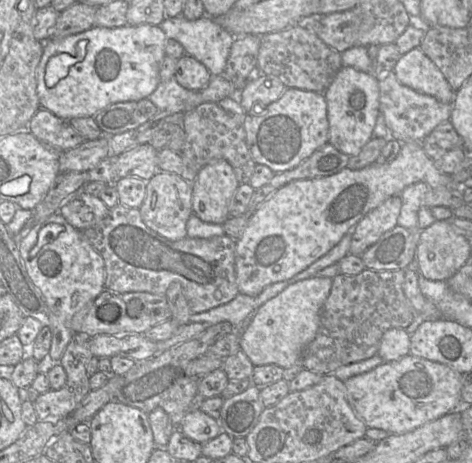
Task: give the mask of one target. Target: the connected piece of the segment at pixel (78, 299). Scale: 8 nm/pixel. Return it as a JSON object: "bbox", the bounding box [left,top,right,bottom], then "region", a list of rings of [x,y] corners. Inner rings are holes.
{"bbox":[18,213,105,364],"region":[[[54,213],[37,223],[18,245],[20,256],[29,277],[37,286],[48,306],[47,326],[52,332],[48,364],[58,363],[75,332],[70,328],[71,318],[92,303],[105,289],[105,263],[103,257],[85,239],[82,231],[70,225],[60,213]]]}

